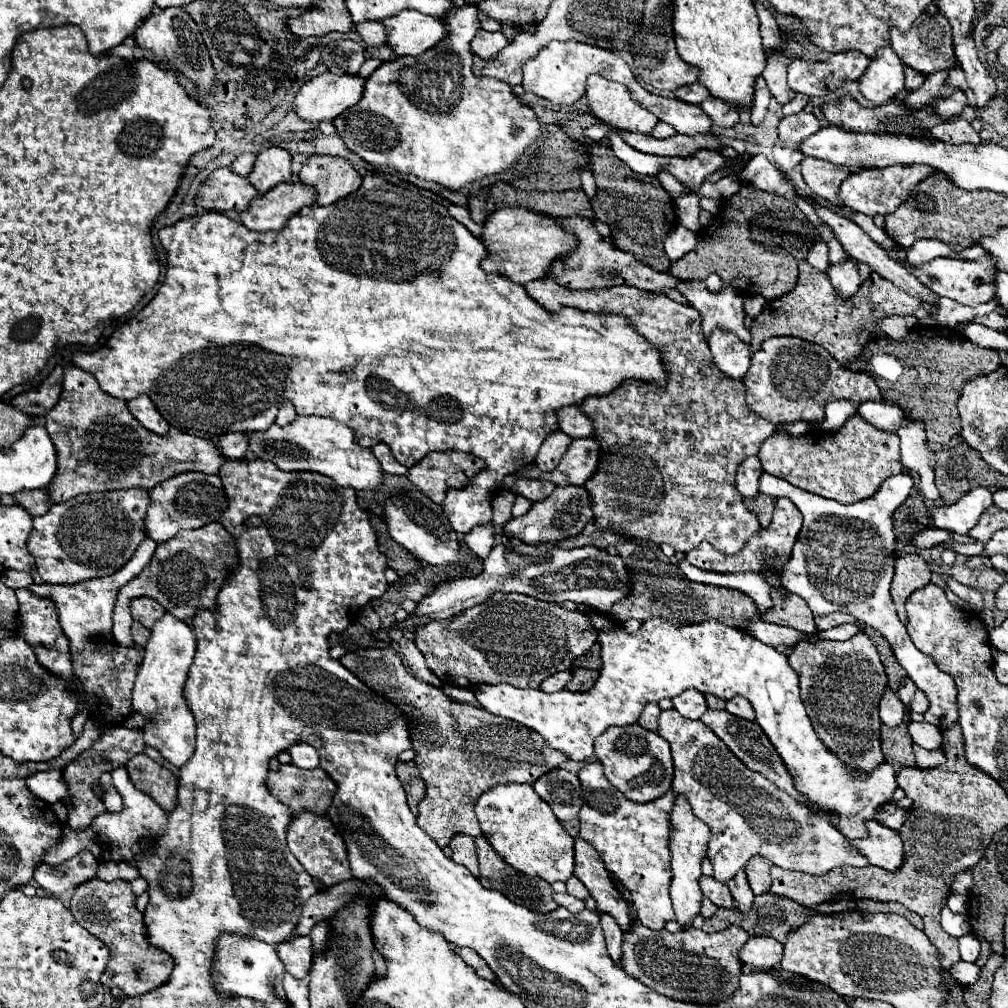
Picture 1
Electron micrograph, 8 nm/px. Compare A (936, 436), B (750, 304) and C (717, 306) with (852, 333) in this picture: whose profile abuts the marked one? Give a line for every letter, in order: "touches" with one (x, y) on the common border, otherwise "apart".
A: touches (859, 354)
B: touches (761, 310)
C: touches (750, 336)

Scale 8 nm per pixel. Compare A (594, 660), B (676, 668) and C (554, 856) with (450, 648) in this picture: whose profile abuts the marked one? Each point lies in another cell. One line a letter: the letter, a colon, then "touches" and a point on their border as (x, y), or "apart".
A: touches (585, 654)
B: touches (507, 683)
C: apart

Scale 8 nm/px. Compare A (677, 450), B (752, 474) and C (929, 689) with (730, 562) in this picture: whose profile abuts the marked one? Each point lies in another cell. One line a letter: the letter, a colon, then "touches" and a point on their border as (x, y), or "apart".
A: touches (718, 549)
B: apart
C: touches (799, 530)

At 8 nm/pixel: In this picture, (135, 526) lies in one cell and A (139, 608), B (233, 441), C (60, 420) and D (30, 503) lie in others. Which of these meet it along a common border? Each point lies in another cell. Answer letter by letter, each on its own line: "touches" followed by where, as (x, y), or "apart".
A: apart
B: apart
C: touches (101, 491)
D: touches (44, 513)

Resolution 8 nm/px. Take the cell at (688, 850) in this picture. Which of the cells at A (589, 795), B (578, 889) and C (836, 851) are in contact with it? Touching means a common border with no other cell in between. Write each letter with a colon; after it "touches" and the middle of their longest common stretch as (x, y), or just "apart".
A: touches (670, 858)
B: apart
C: touches (697, 819)

